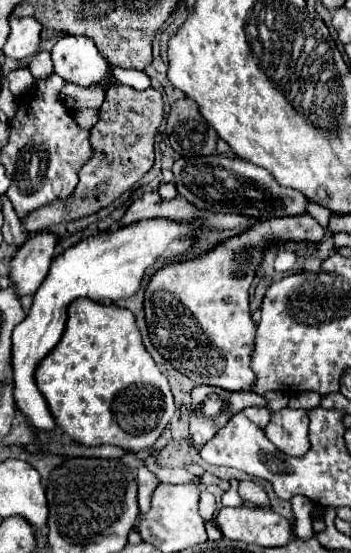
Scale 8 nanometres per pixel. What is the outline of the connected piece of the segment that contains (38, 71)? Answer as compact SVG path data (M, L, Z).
M40 51L38 55L34 55L32 63L30 63L30 73L36 81L42 81L40 77L50 77L52 73L52 59L50 59L50 53L48 51Z

